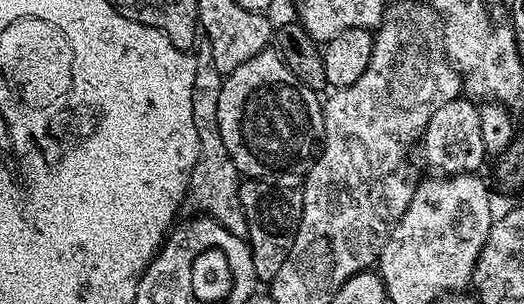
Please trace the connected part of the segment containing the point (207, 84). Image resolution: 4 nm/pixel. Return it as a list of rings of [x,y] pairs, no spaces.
[[[201,41],[195,47],[194,54],[196,71],[194,72],[194,96],[192,99],[194,100],[194,132],[198,132],[198,160],[194,164],[194,172],[190,176],[186,206],[187,209],[192,209],[192,212],[197,215],[212,218],[218,224],[222,224],[222,228],[226,228],[226,232],[230,232],[239,238],[247,239],[246,212],[242,208],[242,196],[240,195],[242,175],[236,169],[230,152],[226,152],[226,144],[222,144],[222,132],[218,128],[218,95],[222,93],[224,78],[218,72],[218,68],[214,68],[208,42]]]

